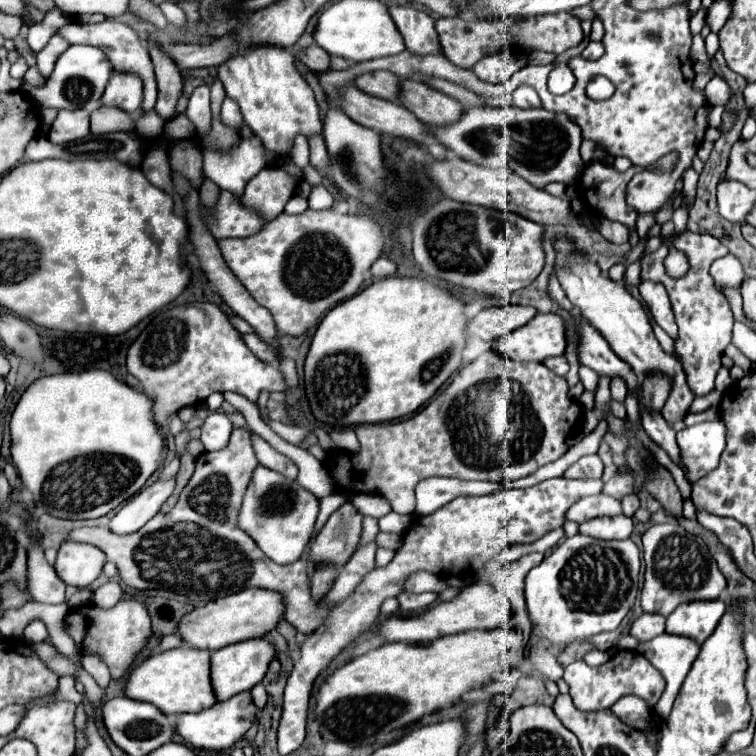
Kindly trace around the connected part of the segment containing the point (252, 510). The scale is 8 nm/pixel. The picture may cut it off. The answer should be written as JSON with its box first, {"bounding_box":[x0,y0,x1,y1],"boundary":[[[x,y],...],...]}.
{"bounding_box":[238,466,318,564],"boundary":[[[258,466],[244,496],[238,524],[254,538],[254,542],[272,562],[292,564],[302,556],[304,548],[312,540],[316,514],[318,498],[312,492],[304,490],[296,480],[288,480],[264,466]]]}

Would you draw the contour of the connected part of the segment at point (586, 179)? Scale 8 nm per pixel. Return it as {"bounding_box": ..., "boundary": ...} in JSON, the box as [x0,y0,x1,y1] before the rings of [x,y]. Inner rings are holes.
{"bounding_box":[580,162,644,226],"boundary":[[[604,162],[588,164],[580,176],[582,196],[604,218],[632,226],[638,214],[624,202],[624,192],[630,178],[642,170],[644,168],[632,166],[626,172],[616,172],[612,166]]]}

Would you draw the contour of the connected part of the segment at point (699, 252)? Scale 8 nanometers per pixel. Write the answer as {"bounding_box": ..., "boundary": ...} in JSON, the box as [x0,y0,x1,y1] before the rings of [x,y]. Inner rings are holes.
{"bounding_box":[640,232,734,396],"boundary":[[[680,232],[676,236],[670,238],[670,242],[686,252],[688,260],[690,260],[690,270],[686,276],[672,280],[670,276],[666,276],[664,272],[664,258],[668,254],[668,246],[666,242],[660,244],[658,250],[642,256],[640,266],[640,278],[642,280],[652,280],[652,282],[660,282],[666,286],[666,292],[670,296],[670,304],[674,310],[674,318],[678,324],[678,340],[676,344],[676,352],[680,356],[680,362],[684,366],[684,372],[688,376],[688,386],[692,388],[692,392],[696,396],[704,396],[714,388],[714,378],[718,368],[722,366],[720,358],[724,348],[730,344],[730,336],[732,336],[732,324],[734,324],[734,316],[730,310],[730,304],[726,300],[724,294],[720,294],[714,288],[712,276],[708,274],[708,268],[714,260],[722,258],[728,254],[728,248],[722,246],[714,236],[710,234],[692,234],[692,232]]]}

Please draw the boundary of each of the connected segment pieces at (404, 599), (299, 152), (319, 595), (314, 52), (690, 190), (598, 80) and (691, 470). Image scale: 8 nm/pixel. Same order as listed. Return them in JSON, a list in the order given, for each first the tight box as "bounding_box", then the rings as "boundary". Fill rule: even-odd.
[{"bounding_box":[398,592,436,612],"boundary":[[[404,592],[404,594],[398,594],[398,604],[400,604],[400,610],[404,610],[404,612],[420,612],[434,602],[436,602],[434,592],[424,592],[424,594]]]},{"bounding_box":[290,135,310,170],"boundary":[[[298,135],[290,151],[290,159],[293,160],[296,166],[304,170],[310,163],[309,155],[308,139],[303,135]]]},{"bounding_box":[312,566,336,602],"boundary":[[[322,566],[316,568],[316,572],[312,574],[312,598],[314,602],[322,602],[324,594],[330,592],[334,580],[336,580],[336,568],[334,566]]]},{"bounding_box":[300,46,330,74],"boundary":[[[308,46],[302,54],[300,60],[314,72],[314,74],[322,74],[330,70],[330,54],[326,50],[322,50],[320,46]]]},{"bounding_box":[684,168,698,204],"boundary":[[[690,168],[690,170],[684,174],[684,202],[688,202],[688,204],[694,202],[696,182],[698,182],[698,174],[694,172],[694,168]]]},{"bounding_box":[586,76,614,100],"boundary":[[[604,76],[594,77],[588,84],[586,93],[594,100],[605,100],[614,94],[614,86]]]},{"bounding_box":[676,420,726,484],"boundary":[[[720,420],[704,422],[682,428],[676,442],[680,448],[684,476],[690,484],[694,484],[718,466],[718,458],[726,446],[726,430]]]}]

